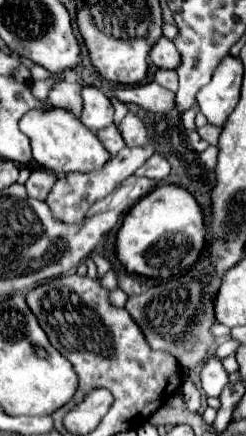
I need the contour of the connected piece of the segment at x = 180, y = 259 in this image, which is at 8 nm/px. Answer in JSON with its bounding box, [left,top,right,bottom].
[117,184,207,278]

